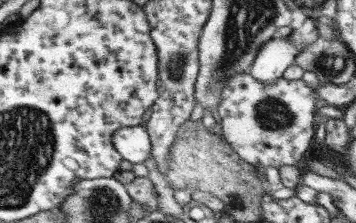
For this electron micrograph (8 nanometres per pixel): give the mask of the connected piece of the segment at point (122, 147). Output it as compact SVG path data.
M143 125L120 128L115 134L117 151L131 164L142 164L152 156L152 140L148 127Z

